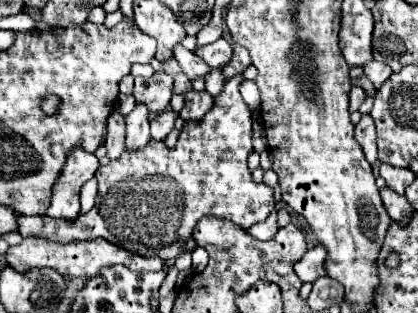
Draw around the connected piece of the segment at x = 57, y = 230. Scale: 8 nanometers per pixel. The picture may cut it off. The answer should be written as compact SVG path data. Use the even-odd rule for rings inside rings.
M243 74L227 78L221 94L215 98L213 108L199 122L185 122L177 146L171 150L159 140L149 140L145 148L125 150L119 158L111 160L107 166L101 166L95 172L99 182L99 194L95 206L87 214L79 214L75 220L55 220L47 214L25 216L17 214L17 232L25 236L43 236L55 242L71 242L71 240L91 240L105 238L107 242L139 254L139 256L157 256L165 262L173 260L181 252L185 252L185 242L191 238L195 224L203 216L217 216L223 220L231 220L237 226L249 228L257 222L263 222L269 212L275 208L273 188L265 182L255 182L249 168L247 156L251 152L251 110L243 102L239 94L239 86L245 80Z

